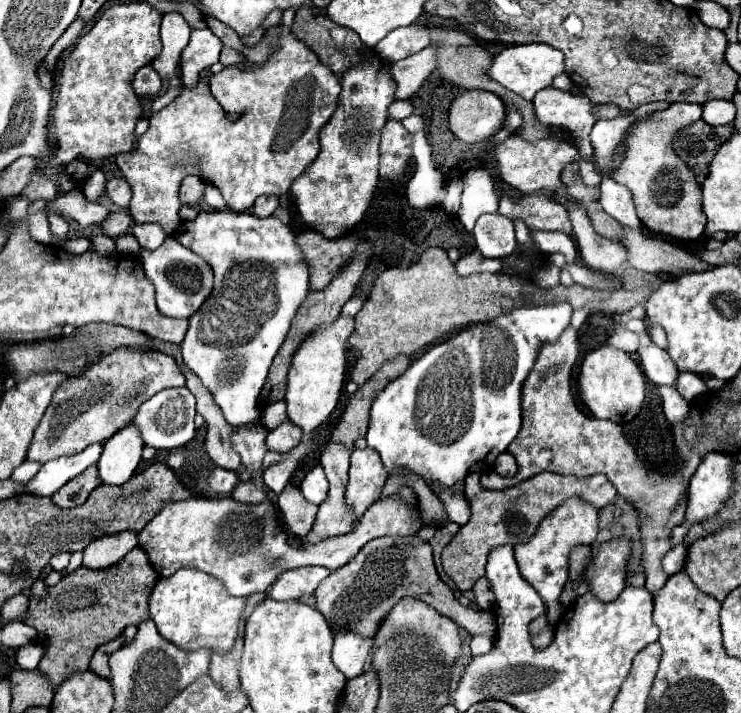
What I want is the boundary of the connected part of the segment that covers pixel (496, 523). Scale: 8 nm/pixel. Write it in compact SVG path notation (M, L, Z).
M543 472L505 490L485 490L479 482L479 476L467 476L465 496L469 504L473 500L471 520L459 528L457 536L443 550L443 568L449 574L449 578L455 580L455 586L461 592L471 590L473 584L485 576L487 556L493 548L503 544L515 546L515 544L529 542L531 536L537 532L541 520L549 516L549 512L553 512L559 504L563 504L563 500L571 496L579 496L581 500L601 510L603 506L613 504L617 490L603 474L577 478L577 476L561 476L561 474Z

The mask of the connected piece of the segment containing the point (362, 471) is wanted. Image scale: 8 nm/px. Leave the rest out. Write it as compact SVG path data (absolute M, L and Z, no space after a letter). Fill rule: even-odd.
M357 448L357 452L351 454L351 470L345 498L349 506L353 506L357 516L363 516L363 512L379 500L385 480L387 472L381 464L379 454L373 448Z

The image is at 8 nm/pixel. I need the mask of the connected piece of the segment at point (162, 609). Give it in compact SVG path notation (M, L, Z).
M181 568L171 578L159 578L149 602L151 618L155 620L159 634L189 652L199 648L209 648L213 652L231 650L243 606L245 600L229 596L217 578L191 568Z

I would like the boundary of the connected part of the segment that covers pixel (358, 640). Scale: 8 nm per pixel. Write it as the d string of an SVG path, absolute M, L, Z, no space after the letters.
M335 632L333 664L347 678L355 678L363 674L363 666L365 666L371 644L373 644L371 638L363 638L355 632Z

